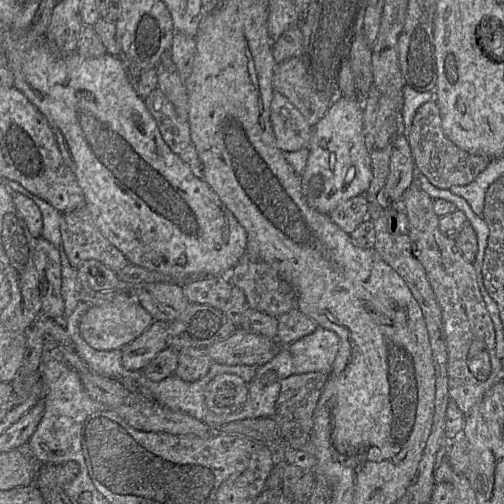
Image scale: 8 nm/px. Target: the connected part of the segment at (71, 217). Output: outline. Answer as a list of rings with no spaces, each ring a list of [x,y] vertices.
[[[86,206],[62,213],[60,230],[63,249],[74,269],[92,259],[114,272],[129,263],[124,254],[102,235]]]

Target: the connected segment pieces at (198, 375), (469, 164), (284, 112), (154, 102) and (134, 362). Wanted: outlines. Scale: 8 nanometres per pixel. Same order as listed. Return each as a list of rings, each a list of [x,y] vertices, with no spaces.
[[[188,347],[178,351],[177,376],[187,382],[195,382],[206,376],[212,359],[208,355],[206,347]]]
[[[434,99],[421,105],[415,113],[408,134],[414,165],[437,188],[449,189],[471,183],[491,162],[487,155],[470,154],[449,140],[442,129],[439,107]]]
[[[275,90],[270,117],[277,146],[282,152],[295,152],[308,147],[312,126],[284,95]]]
[[[160,88],[154,89],[143,100],[162,138],[172,152],[179,155],[191,143],[189,122],[177,115],[173,104]]]
[[[155,320],[139,337],[123,346],[123,367],[130,371],[143,370],[167,347],[167,327],[167,322]]]

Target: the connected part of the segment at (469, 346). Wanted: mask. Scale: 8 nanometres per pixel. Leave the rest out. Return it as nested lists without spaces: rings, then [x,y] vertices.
[[[412,184],[401,199],[401,207],[409,221],[409,237],[413,254],[424,267],[441,308],[447,343],[449,396],[466,416],[494,384],[503,380],[502,363],[496,356],[495,330],[477,284],[474,265],[466,262],[458,252],[454,238],[448,237],[440,231],[440,218],[433,211],[433,201],[419,185]]]

